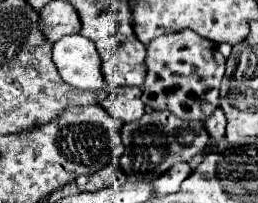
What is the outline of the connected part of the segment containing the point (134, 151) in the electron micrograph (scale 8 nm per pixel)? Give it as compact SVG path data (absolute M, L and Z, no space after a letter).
M146 112L140 120L128 122L122 128L124 156L120 166L128 182L154 182L162 172L180 162L190 162L196 154L202 154L208 146L208 134L202 122L180 120L170 112Z

